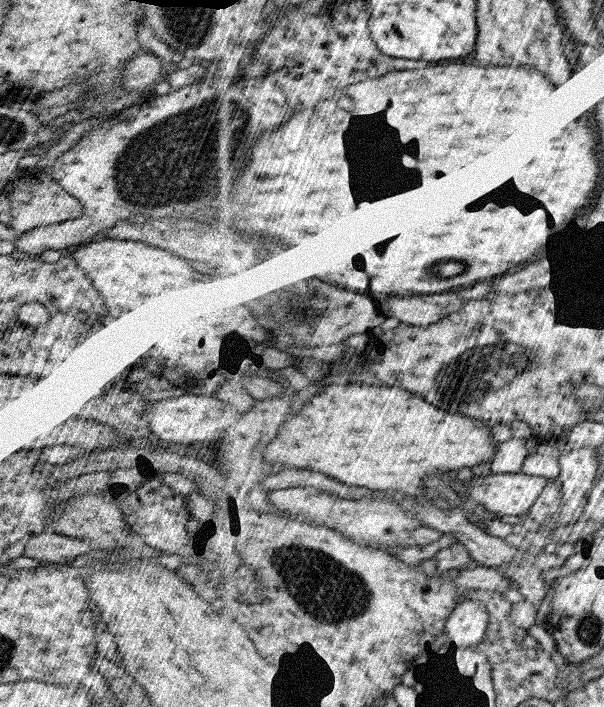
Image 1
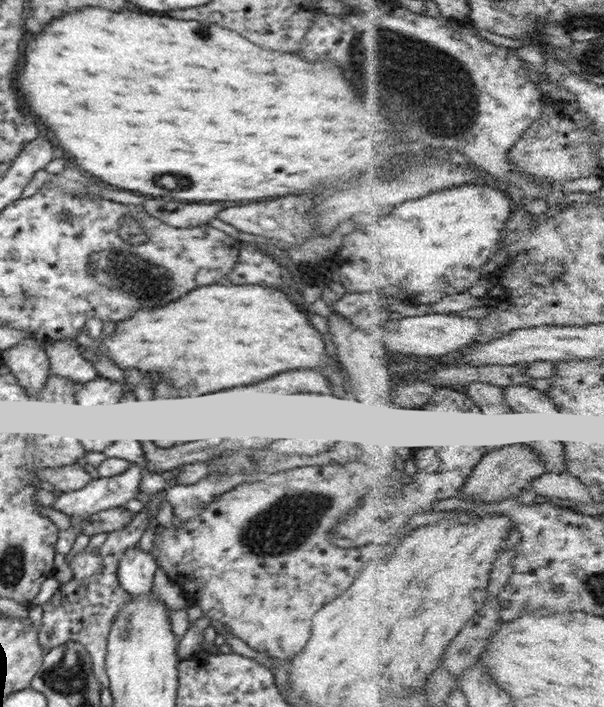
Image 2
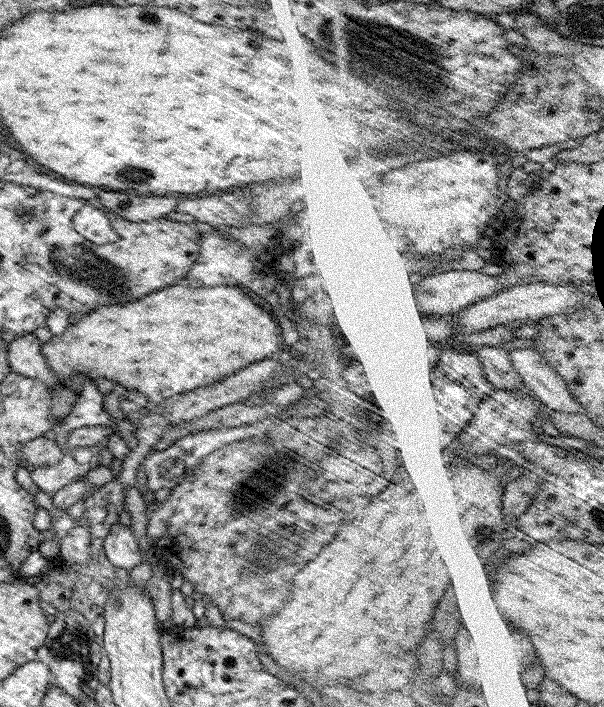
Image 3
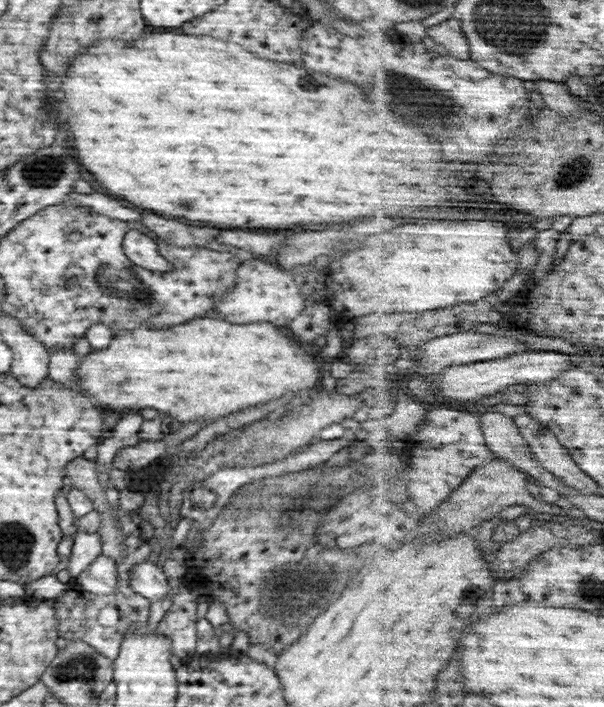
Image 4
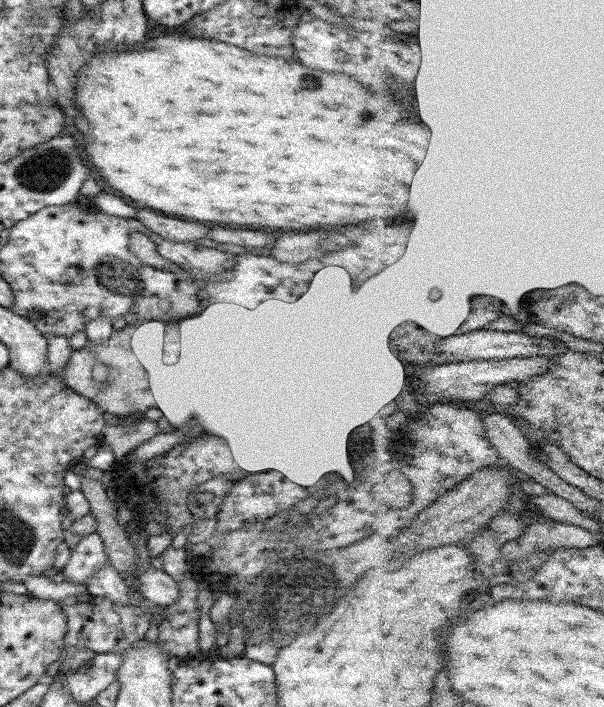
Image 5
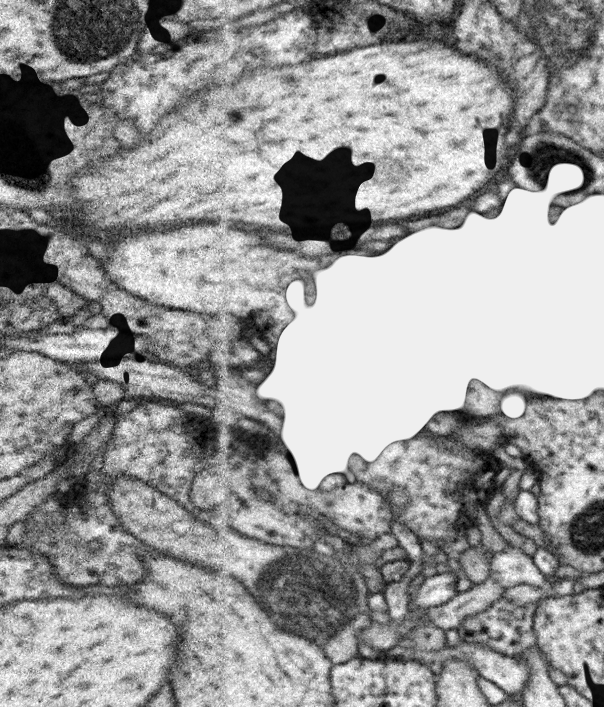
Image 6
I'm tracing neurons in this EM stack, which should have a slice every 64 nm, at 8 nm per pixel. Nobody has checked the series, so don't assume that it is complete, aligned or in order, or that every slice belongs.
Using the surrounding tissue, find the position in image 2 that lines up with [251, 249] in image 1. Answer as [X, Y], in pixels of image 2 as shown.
[344, 186]

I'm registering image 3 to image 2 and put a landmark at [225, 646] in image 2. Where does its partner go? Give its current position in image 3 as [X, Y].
[203, 621]

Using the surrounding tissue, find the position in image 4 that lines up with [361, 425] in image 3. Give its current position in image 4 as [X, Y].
[396, 471]

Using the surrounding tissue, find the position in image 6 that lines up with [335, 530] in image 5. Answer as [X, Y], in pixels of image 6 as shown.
[268, 530]

